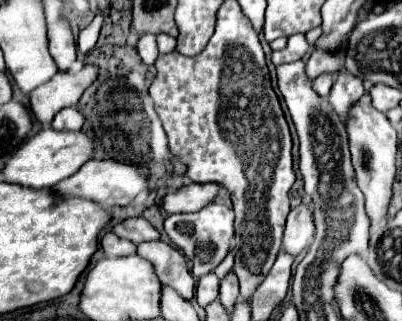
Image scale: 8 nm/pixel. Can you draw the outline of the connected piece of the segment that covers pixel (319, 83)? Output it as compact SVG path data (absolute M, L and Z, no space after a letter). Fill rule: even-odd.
M320 74L312 84L314 84L316 92L320 92L320 96L328 96L328 92L334 84L334 76L332 74Z

